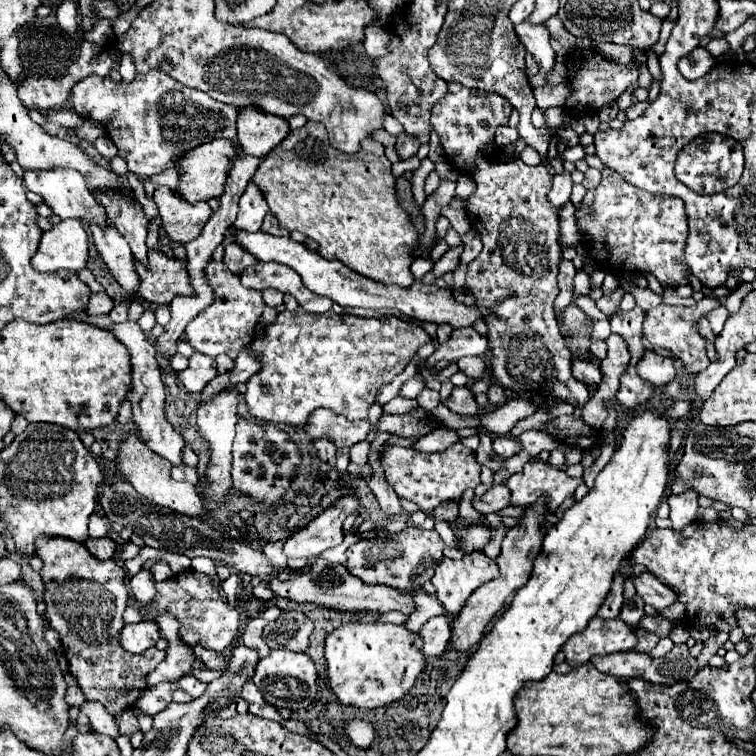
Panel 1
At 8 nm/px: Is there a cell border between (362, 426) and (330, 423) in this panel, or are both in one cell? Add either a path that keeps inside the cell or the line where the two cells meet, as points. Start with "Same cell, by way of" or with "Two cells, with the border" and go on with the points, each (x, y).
Same cell, by way of (349, 433)

